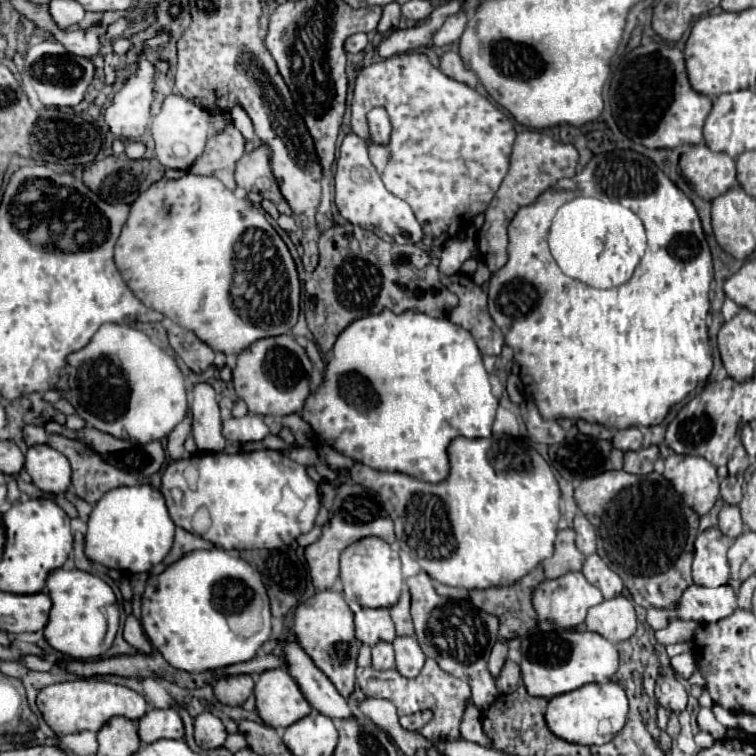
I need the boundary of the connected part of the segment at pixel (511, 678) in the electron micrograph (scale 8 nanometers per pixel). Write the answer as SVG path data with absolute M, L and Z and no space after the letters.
M507 660L499 678L497 678L497 690L499 694L511 694L513 690L517 690L521 680L521 672L519 672L519 664L513 660Z

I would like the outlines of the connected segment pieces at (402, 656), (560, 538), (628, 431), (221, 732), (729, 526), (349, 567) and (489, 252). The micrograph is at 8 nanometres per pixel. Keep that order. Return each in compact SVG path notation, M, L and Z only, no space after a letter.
M415 636L395 638L393 648L395 648L395 664L397 664L399 674L405 678L417 676L425 662L425 654L423 654L417 638Z
M567 528L557 534L555 540L555 554L547 560L543 560L545 578L559 578L561 574L581 570L585 562L585 556L575 546L575 530Z
M625 428L625 430L617 430L611 442L615 448L627 452L627 450L639 450L641 440L643 440L643 434L639 428Z
M203 712L195 718L195 742L201 748L205 750L219 748L223 746L225 738L227 738L225 726L217 716L213 716L211 712Z
M725 504L719 512L719 530L729 536L729 538L737 538L743 532L743 520L739 514L737 506L729 506Z
M361 538L341 554L341 582L343 586L349 586L353 590L355 600L365 608L393 606L401 596L403 588L399 554L391 550L391 546L381 538Z
M523 130L517 134L511 152L509 172L501 182L501 188L493 196L489 208L485 210L485 222L477 232L477 252L485 266L491 272L497 272L507 262L507 226L515 212L521 206L533 204L547 188L551 188L561 178L571 178L577 174L579 154L573 144L555 142L553 138L537 132L537 130Z

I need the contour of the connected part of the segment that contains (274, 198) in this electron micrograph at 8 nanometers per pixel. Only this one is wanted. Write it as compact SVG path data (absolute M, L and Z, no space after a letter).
M261 144L253 148L251 152L247 152L237 162L235 180L237 180L237 186L245 188L247 192L259 192L263 198L269 198L271 202L275 202L281 214L291 214L291 208L285 202L285 198L281 196L277 180L273 178L273 172L271 172L269 146Z

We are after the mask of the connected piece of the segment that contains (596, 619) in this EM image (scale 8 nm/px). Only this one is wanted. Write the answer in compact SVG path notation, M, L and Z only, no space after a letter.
M615 596L589 608L585 626L613 644L623 642L635 634L637 628L635 608L625 596Z

